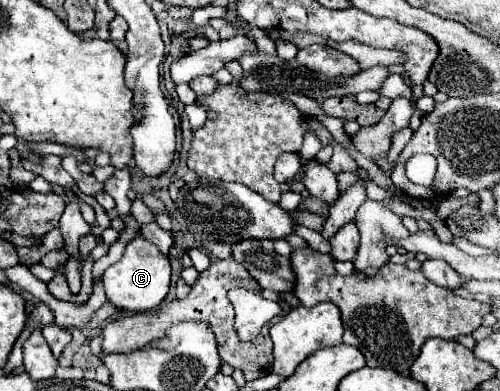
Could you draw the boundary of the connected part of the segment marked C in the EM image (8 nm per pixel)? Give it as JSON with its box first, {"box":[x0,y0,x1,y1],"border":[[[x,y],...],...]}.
{"box":[103,236,171,312],"border":[[[137,236],[127,244],[123,258],[103,272],[103,284],[105,284],[107,300],[111,300],[117,308],[129,312],[153,310],[163,302],[163,298],[169,292],[169,284],[171,284],[169,258],[161,254],[153,242],[145,240],[143,236]]]}

